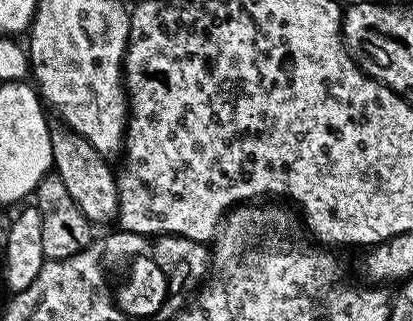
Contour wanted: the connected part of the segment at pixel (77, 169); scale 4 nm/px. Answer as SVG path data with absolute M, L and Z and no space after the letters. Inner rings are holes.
M56 125L51 128L53 159L52 166L54 173L66 185L70 197L74 197L74 205L82 209L82 213L92 224L108 223L117 218L120 214L120 198L116 188L116 175L108 168L109 160L86 141L78 133L68 130L63 125Z

